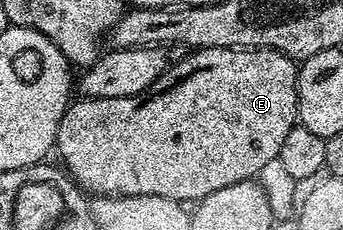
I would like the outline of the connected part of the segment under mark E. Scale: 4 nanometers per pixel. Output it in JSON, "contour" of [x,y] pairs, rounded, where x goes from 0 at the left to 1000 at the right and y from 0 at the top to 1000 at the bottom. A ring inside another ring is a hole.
{"contour":[[[577,213],[539,239],[516,283],[496,287],[443,365],[443,383],[431,400],[411,404],[402,422],[347,422],[344,430],[245,422],[242,430],[213,435],[181,500],[181,535],[169,552],[160,643],[169,665],[175,648],[175,683],[187,696],[181,709],[195,748],[259,843],[347,848],[353,857],[388,857],[402,843],[461,848],[499,874],[569,883],[624,830],[647,830],[647,813],[671,813],[682,796],[738,783],[764,743],[764,726],[776,726],[776,709],[813,687],[834,587],[845,587],[851,557],[869,539],[863,483],[866,330],[866,270],[834,235],[813,230],[808,213]]]}

